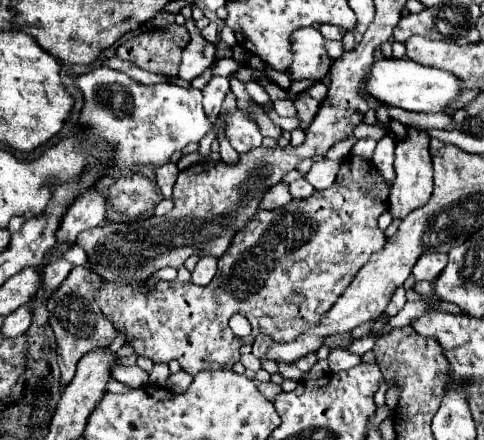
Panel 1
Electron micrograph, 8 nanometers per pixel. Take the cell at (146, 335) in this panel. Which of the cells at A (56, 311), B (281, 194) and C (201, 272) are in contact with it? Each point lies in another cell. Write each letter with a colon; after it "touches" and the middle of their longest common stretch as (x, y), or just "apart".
A: touches (102, 310)
B: touches (274, 209)
C: touches (211, 278)

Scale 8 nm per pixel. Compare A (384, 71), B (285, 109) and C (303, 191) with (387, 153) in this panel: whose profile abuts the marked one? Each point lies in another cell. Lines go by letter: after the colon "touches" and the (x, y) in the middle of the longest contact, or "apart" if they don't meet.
A: apart
B: apart
C: apart

